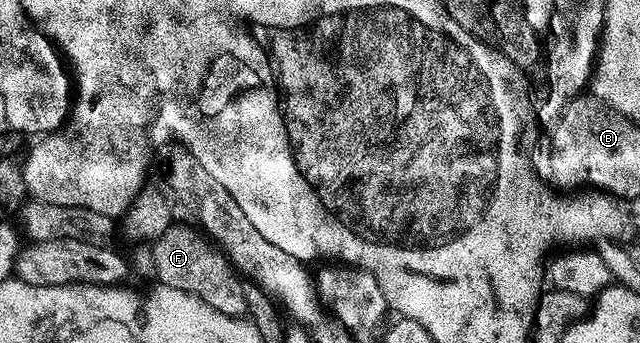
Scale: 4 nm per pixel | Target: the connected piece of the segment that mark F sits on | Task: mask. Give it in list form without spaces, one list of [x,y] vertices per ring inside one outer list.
[[[171,224],[164,233],[154,239],[154,251],[151,252],[150,258],[154,261],[154,274],[159,278],[157,281],[173,290],[188,292],[204,300],[204,304],[212,304],[212,308],[220,312],[237,315],[244,294],[243,291],[234,290],[239,282],[235,271],[226,261],[225,254],[215,249],[193,225],[190,226]]]

